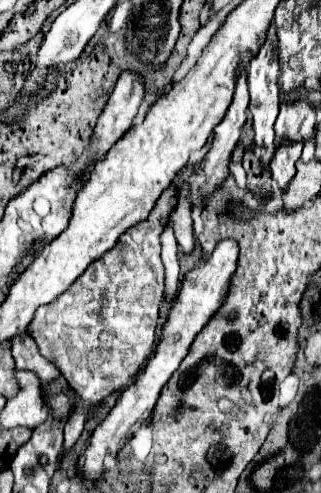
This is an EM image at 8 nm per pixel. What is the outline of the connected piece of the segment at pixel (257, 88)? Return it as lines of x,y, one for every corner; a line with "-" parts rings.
274,26
268,28
264,44
258,48
256,56
248,64
248,88
250,88
250,112
252,112
252,126
254,126
254,146
260,148
260,164
268,170
268,160
272,160
272,152
276,152
274,144
274,120
278,116
280,106
280,90
276,78
280,74
278,68
278,54
276,54
276,32

